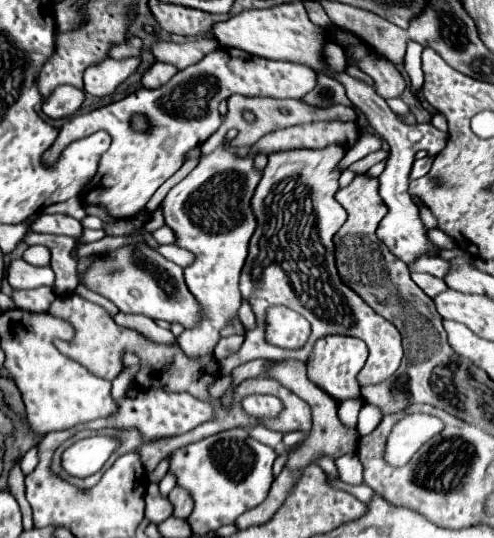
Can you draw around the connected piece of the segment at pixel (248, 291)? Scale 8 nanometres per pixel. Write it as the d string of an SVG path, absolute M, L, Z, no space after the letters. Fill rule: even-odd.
M327 146L323 150L293 150L293 152L275 152L273 156L269 156L269 162L263 170L263 178L255 188L255 194L251 198L251 208L253 214L257 218L257 228L251 236L249 242L249 254L245 260L245 266L241 270L241 280L239 280L239 290L243 294L243 298L251 304L255 316L257 316L257 328L249 330L245 334L245 342L243 346L229 358L219 360L219 368L221 374L229 374L233 368L255 360L255 358L265 358L265 360L273 360L273 358L297 358L297 360L307 360L313 344L317 338L327 336L327 334L347 334L347 336L357 336L361 338L367 348L369 348L369 358L363 366L363 370L359 372L359 384L367 386L367 384L379 384L383 380L387 380L397 368L399 362L403 358L403 348L401 348L401 334L399 330L387 322L385 318L381 318L379 314L375 314L369 306L365 306L365 302L345 284L341 284L339 276L337 276L337 268L335 268L335 248L333 248L333 234L341 228L341 224L345 222L345 208L335 200L335 192L339 190L339 172L335 172L337 162L343 158L345 148L341 146ZM271 306L287 306L295 312L299 312L303 318L309 320L311 324L311 336L305 342L305 346L297 348L297 350L287 350L287 348L279 348L273 346L265 340L263 334L263 316L267 316L267 308Z

